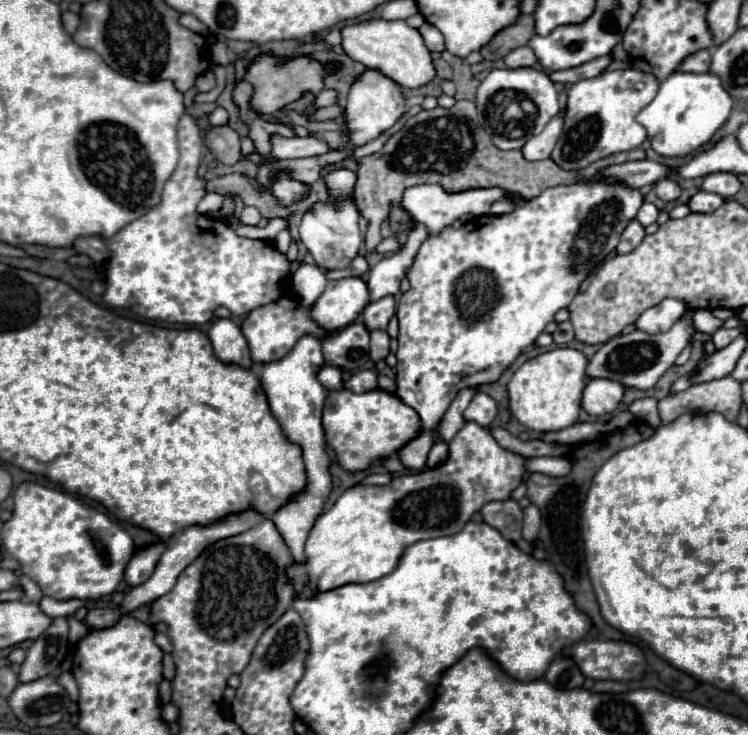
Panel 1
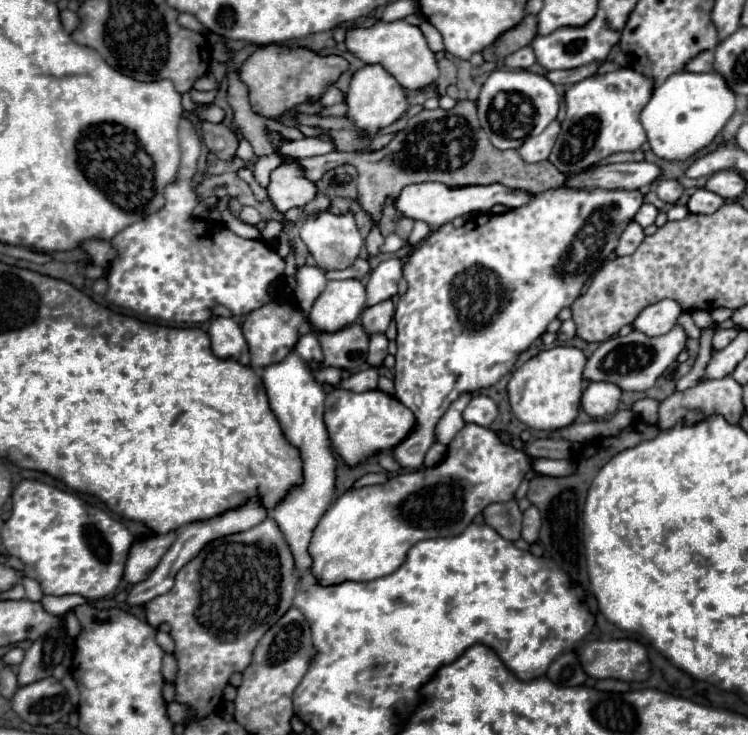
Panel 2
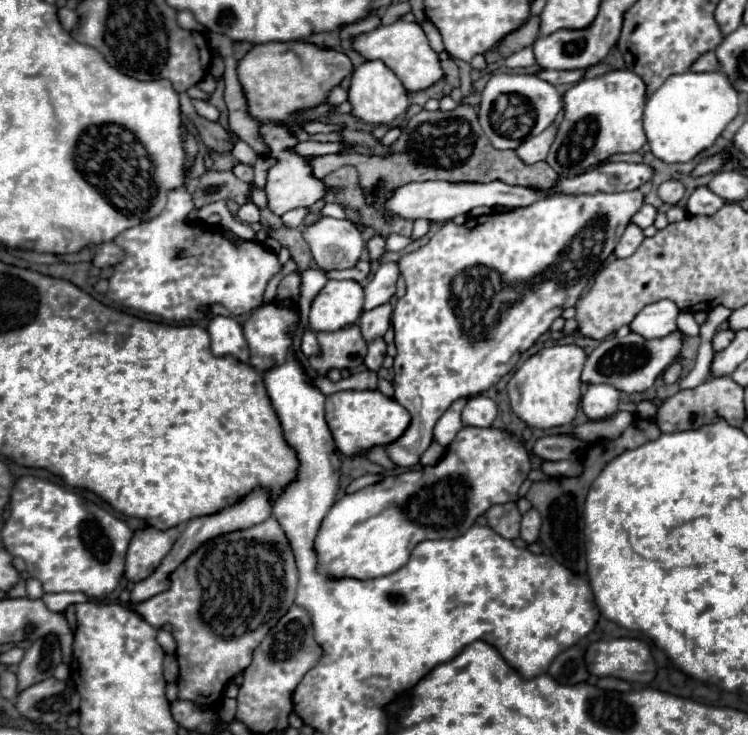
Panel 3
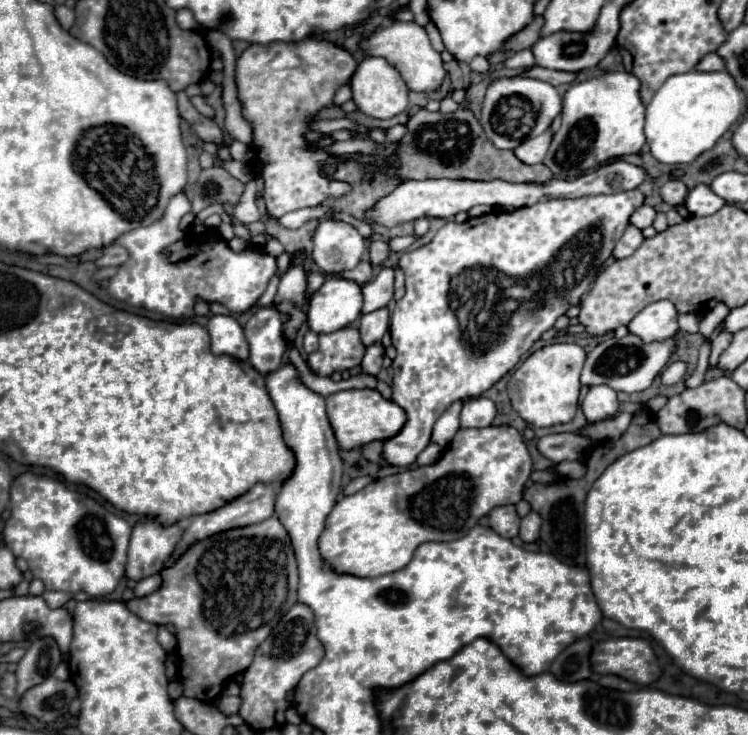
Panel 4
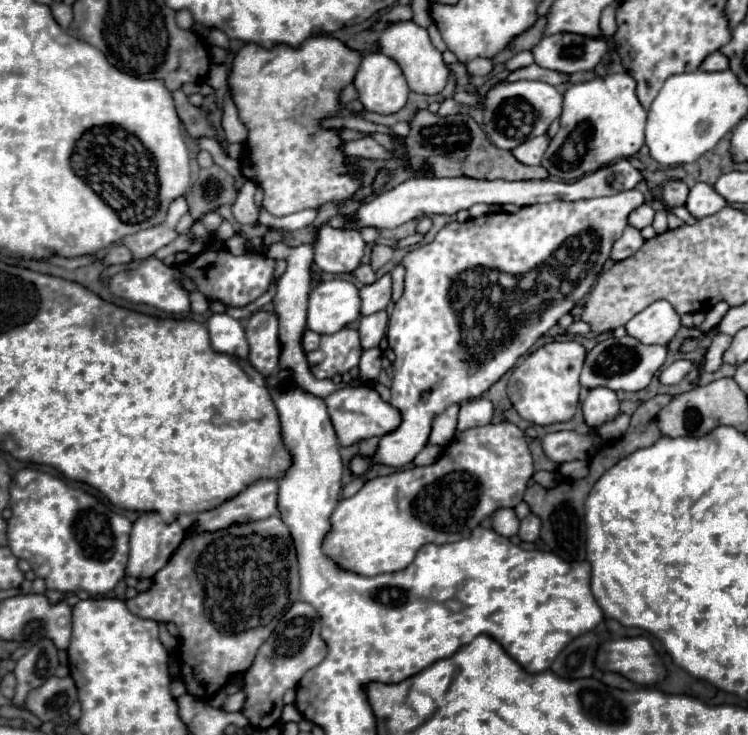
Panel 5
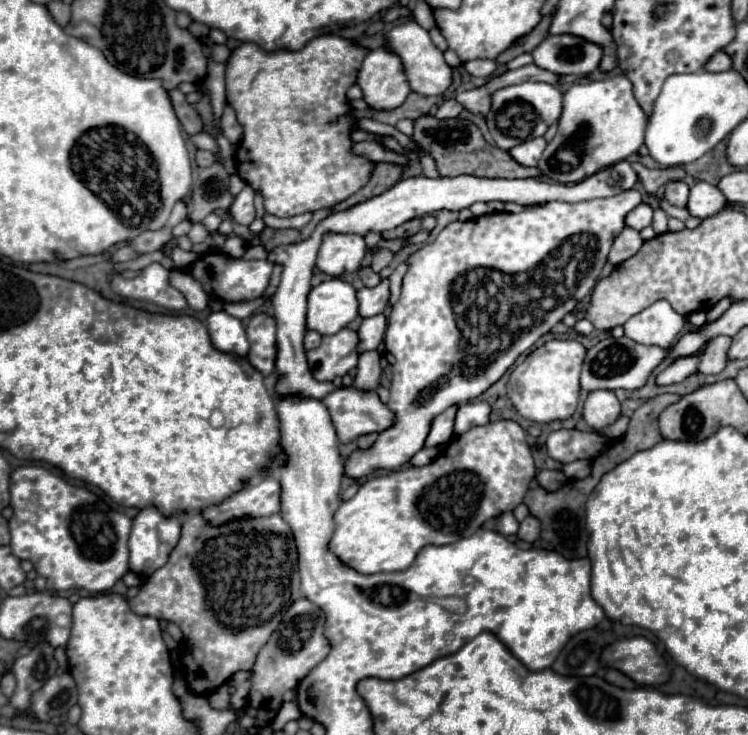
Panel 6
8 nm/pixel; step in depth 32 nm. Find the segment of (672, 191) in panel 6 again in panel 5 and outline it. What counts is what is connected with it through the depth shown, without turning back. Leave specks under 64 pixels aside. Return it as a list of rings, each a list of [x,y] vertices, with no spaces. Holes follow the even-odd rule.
[[[668,180],[662,186],[662,198],[670,206],[684,206],[686,198],[688,198],[688,186],[682,180]]]

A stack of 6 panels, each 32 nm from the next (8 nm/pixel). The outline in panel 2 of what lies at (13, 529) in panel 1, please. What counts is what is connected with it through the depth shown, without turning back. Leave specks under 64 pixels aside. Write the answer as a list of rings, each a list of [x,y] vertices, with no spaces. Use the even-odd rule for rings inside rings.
[[[26,478],[14,488],[12,516],[2,528],[6,552],[24,562],[26,576],[38,580],[44,594],[82,594],[88,600],[114,592],[122,580],[132,540],[132,534],[120,520],[84,502],[74,492],[34,478]]]

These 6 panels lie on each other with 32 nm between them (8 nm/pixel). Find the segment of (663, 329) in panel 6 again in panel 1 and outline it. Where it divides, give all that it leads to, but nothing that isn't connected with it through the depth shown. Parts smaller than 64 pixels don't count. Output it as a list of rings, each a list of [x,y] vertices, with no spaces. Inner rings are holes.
[[[668,298],[662,300],[660,304],[644,310],[640,314],[640,318],[636,320],[636,328],[646,332],[646,334],[658,334],[658,332],[666,332],[674,326],[674,322],[686,312],[684,302]]]

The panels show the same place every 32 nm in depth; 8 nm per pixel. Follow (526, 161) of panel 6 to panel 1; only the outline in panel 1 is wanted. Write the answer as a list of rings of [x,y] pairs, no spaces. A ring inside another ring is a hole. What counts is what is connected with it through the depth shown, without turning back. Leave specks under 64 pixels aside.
[[[560,114],[554,116],[554,118],[548,122],[548,126],[542,130],[542,134],[530,138],[530,140],[526,142],[526,146],[522,146],[522,150],[520,150],[522,156],[524,156],[526,160],[530,160],[530,162],[550,158],[550,152],[554,150],[554,142],[558,140],[558,136],[560,136],[560,132],[562,132],[562,122],[564,122],[564,120],[562,120]]]

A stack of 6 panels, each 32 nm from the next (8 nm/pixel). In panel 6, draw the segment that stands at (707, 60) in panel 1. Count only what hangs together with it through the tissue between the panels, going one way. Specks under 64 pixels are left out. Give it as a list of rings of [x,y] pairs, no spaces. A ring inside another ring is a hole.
[[[718,52],[718,54],[714,54],[714,58],[710,58],[710,62],[704,66],[704,70],[708,70],[708,72],[732,70],[732,58],[726,52]]]

